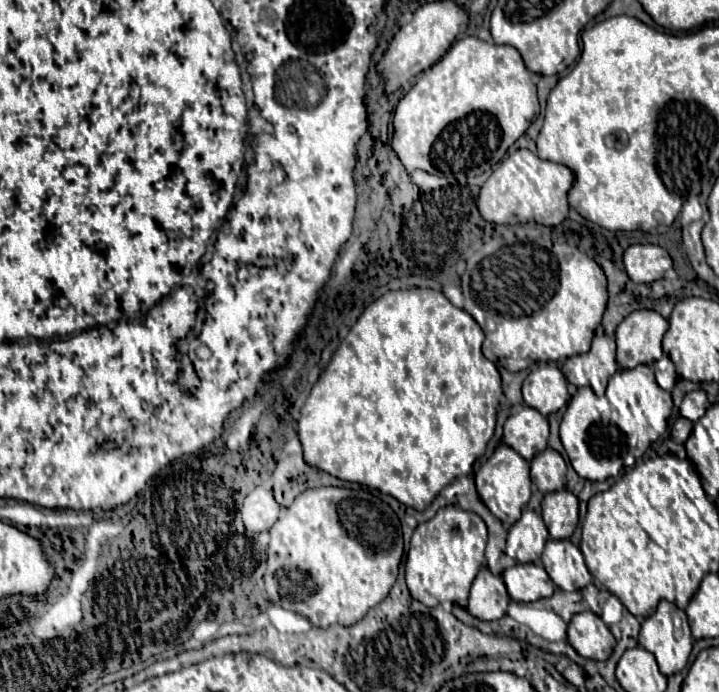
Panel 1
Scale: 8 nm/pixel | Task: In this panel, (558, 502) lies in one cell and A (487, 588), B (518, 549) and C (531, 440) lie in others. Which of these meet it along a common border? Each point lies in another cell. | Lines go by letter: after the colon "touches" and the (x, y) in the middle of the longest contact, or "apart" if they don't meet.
A: apart
B: touches (545, 525)
C: apart

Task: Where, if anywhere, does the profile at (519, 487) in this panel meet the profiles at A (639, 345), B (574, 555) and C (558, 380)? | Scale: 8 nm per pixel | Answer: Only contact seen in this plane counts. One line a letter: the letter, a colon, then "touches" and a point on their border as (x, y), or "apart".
A: apart
B: apart
C: apart

